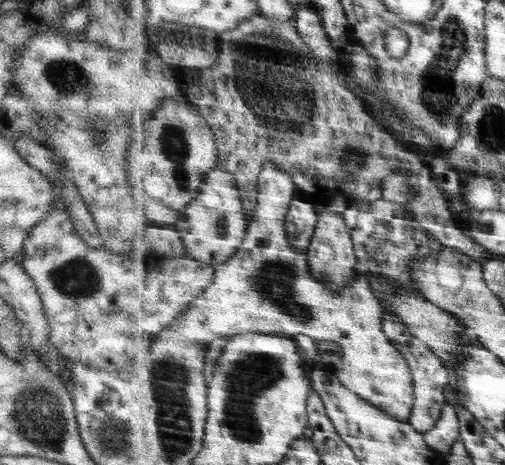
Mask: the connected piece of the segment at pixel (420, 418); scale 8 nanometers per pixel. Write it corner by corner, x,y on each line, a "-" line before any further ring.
385,313
384,331
391,338
392,343
399,347
404,356
411,364
412,372
415,374
415,394
416,406
411,418
408,420
419,431
430,432
436,428
438,421
444,414
445,406
448,405
446,397
446,388
451,384
451,374
441,356
435,353
435,350
424,341
415,340
414,334
408,332
408,325
394,313

